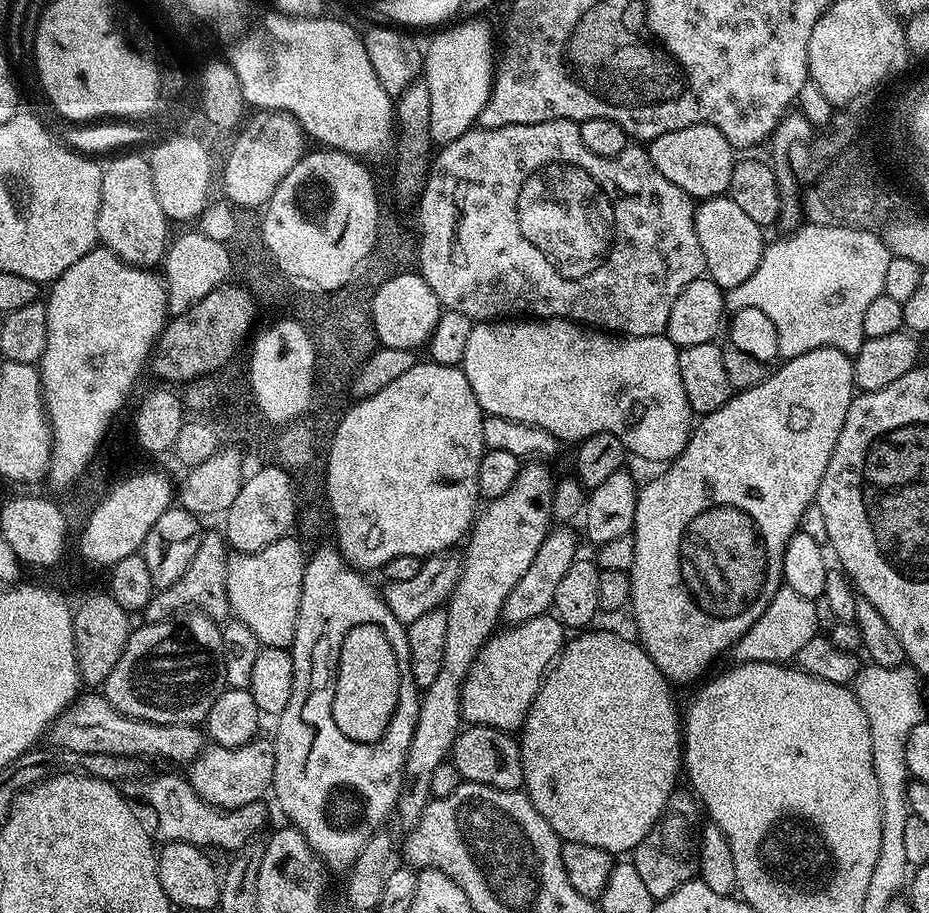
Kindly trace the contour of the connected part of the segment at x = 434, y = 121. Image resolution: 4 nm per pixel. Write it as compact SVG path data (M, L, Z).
M468 18L465 24L453 23L444 36L444 44L436 44L423 53L423 79L430 86L430 134L433 141L447 142L466 134L479 121L482 110L492 93L492 78L494 75L494 44L492 48L492 28L484 18Z

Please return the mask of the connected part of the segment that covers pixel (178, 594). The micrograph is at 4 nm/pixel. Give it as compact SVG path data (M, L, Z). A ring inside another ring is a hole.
M205 531L200 537L200 545L198 551L194 553L194 559L190 561L190 566L186 566L186 574L182 574L182 578L178 578L174 586L159 589L153 595L142 613L147 623L162 622L185 610L195 610L201 617L217 622L227 621L232 616L232 607L226 594L226 570L230 545L227 539L219 531L217 532Z

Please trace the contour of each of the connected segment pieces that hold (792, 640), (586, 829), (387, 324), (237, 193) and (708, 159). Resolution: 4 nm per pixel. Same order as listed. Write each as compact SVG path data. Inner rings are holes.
M781 585L771 599L770 606L766 608L758 622L743 635L743 638L734 646L734 653L741 663L750 661L770 661L772 663L785 663L791 661L802 648L803 643L818 634L817 603L806 599L790 590L788 585Z
M584 630L565 643L561 653L548 669L544 680L540 683L538 694L530 706L524 719L524 727L519 729L518 743L522 754L522 770L524 771L523 791L527 792L530 802L550 822L557 836L564 842L582 842L586 846L598 846L613 854L631 853L646 838L646 834L656 825L660 815L668 806L673 792L677 791L676 775L682 772L682 720L676 717L676 704L672 701L673 689L670 681L654 666L635 639L623 640L616 632L592 632Z
M416 270L398 274L398 278L390 278L390 282L386 282L372 293L373 326L377 341L385 348L423 349L432 337L441 311L438 294L430 290L428 283Z
M285 112L265 114L253 122L252 128L240 128L238 136L223 163L229 169L230 198L247 205L272 197L282 178L286 178L306 154L304 127Z
M695 124L686 126L682 130L670 130L670 134L662 134L654 138L648 145L648 156L658 166L658 174L662 178L667 178L669 182L674 182L687 196L695 198L697 201L708 200L711 196L723 196L729 191L731 186L732 167L734 165L734 149L732 144L718 130L709 124Z

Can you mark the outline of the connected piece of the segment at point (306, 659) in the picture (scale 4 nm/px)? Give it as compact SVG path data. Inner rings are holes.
M335 547L320 548L313 556L311 553L307 557L294 642L290 649L294 662L294 690L290 690L290 702L286 702L286 710L282 710L282 714L275 721L276 761L271 791L276 792L276 804L284 811L284 816L288 819L285 821L298 829L329 869L349 869L358 858L358 854L362 854L366 842L370 842L370 838L374 838L374 834L387 825L384 823L387 822L388 816L390 820L395 813L404 777L406 754L410 750L410 740L414 738L414 726L418 722L422 695L421 689L417 688L414 682L414 674L410 674L410 642L407 627L398 622L394 614L390 614L383 595L377 589L375 592L364 581L364 576L365 573L353 568ZM363 624L379 624L386 638L390 638L390 646L394 646L400 671L398 706L390 718L388 729L384 731L384 737L374 744L363 744L346 738L346 734L338 730L338 722L334 722L332 713L340 647L346 634L350 634L354 626Z

